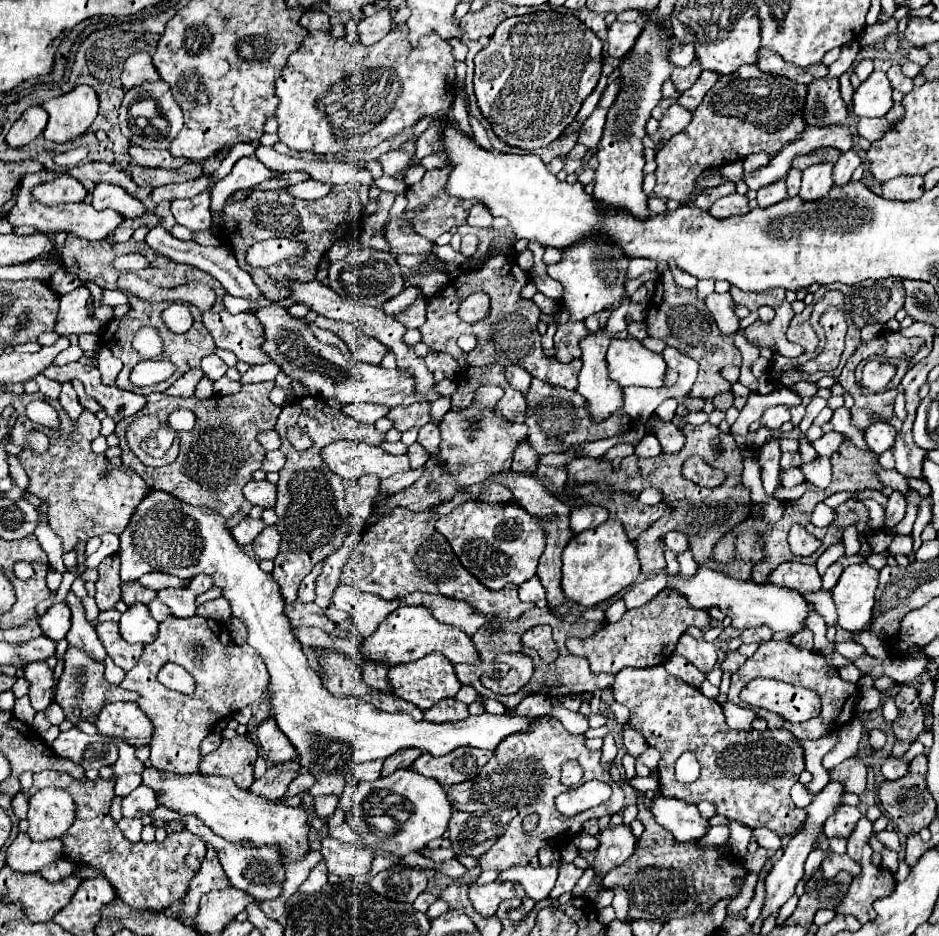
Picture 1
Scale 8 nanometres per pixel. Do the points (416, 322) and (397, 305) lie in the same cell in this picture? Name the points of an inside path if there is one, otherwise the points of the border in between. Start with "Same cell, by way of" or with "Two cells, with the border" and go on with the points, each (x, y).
Two cells, with the border (397, 318), (399, 315), (406, 313), (407, 309), (422, 296)

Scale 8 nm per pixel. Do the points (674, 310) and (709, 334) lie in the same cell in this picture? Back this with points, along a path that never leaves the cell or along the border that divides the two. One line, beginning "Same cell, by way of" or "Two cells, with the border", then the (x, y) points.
Same cell, by way of (689, 327)

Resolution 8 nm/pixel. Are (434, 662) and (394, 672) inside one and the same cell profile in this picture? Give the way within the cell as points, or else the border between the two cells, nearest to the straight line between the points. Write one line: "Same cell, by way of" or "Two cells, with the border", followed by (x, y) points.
Same cell, by way of (414, 672)

